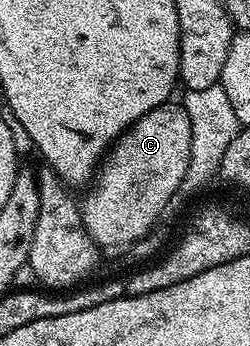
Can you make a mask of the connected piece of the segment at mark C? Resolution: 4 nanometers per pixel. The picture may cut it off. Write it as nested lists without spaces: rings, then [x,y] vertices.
[[[175,102],[151,108],[123,132],[105,155],[94,177],[94,183],[87,189],[88,197],[82,200],[84,231],[96,245],[104,250],[107,248],[123,250],[156,227],[164,207],[171,202],[172,195],[180,192],[180,183],[186,178],[186,170],[190,162],[191,137],[190,118],[186,110]]]

